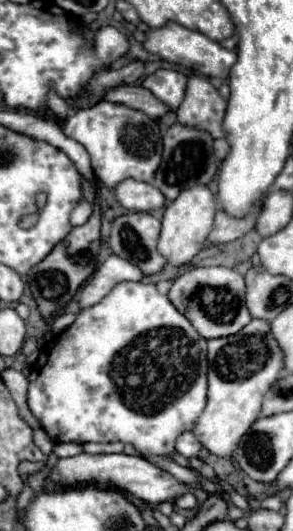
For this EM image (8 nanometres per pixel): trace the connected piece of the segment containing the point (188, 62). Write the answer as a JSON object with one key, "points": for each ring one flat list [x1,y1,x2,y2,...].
{"points":[[169,21,165,23,163,27,159,29,149,29,149,33,145,33,145,43,143,47,153,53,153,55,159,55,163,57,165,61,169,63,181,63,183,67,187,69,193,69,193,71,199,71,201,75,205,77,217,77,217,79,227,79,229,77,229,71,233,67,233,63,237,61,237,55,235,51,229,51,225,47,221,47,217,41,211,41,209,37,205,37,203,33,199,31,189,31,185,27,181,27,179,23,175,21]]}

